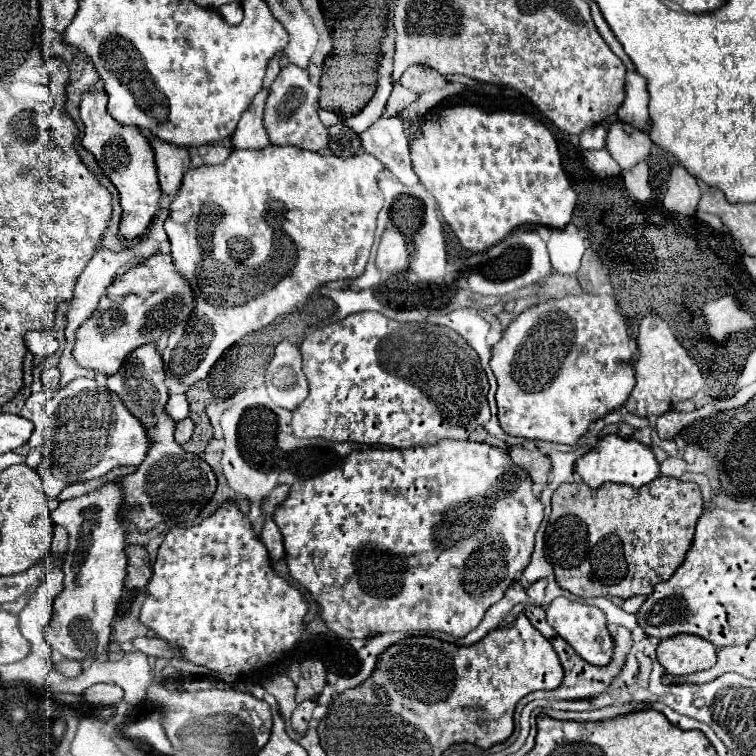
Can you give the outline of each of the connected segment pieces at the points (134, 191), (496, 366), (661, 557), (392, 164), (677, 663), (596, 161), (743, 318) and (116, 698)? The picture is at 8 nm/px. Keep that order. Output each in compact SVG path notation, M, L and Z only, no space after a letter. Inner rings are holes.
M88 90L82 94L80 102L80 118L84 122L84 136L82 146L96 156L102 170L108 174L112 184L120 192L120 204L122 204L122 222L120 222L120 234L124 238L136 238L146 232L150 226L156 210L158 210L158 198L160 198L160 186L158 186L158 174L156 174L156 162L154 162L154 150L146 136L136 126L122 126L110 114L106 112L108 94L102 90Z
M598 294L554 298L524 310L504 330L504 336L492 348L490 368L498 380L498 420L506 434L574 446L580 436L586 434L590 422L620 408L628 400L636 382L636 340L630 338L626 320L618 312L616 300L600 300L602 296Z
M658 476L642 488L610 482L596 490L584 482L560 484L552 496L552 514L546 526L546 530L552 530L548 534L546 556L556 566L554 574L558 586L580 598L618 596L626 600L636 594L650 594L654 584L668 580L682 564L694 538L694 528L702 514L702 506L704 502L696 484L668 476Z
M382 116L378 122L374 122L366 132L360 134L362 138L362 148L364 152L370 152L378 160L384 162L384 166L404 184L414 186L418 184L418 176L412 170L412 160L410 160L410 150L408 150L408 136L406 136L406 126L402 118L396 116Z
M676 634L658 644L656 658L672 676L708 670L716 664L716 648L694 634Z
M604 148L602 150L592 150L592 152L584 154L584 162L600 178L610 178L610 176L618 174L616 162L610 160L610 156L608 156L608 152Z
M720 296L702 306L702 316L712 340L726 340L732 334L754 328L754 320L732 296Z
M94 684L82 692L82 698L92 704L114 706L124 698L124 690L116 684Z

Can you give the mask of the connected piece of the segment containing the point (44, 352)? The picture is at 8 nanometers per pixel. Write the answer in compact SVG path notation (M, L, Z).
M28 332L26 346L32 354L42 356L42 358L50 358L58 350L58 340L50 332Z

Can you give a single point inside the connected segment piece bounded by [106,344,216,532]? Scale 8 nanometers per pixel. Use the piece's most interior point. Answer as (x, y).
(171, 485)

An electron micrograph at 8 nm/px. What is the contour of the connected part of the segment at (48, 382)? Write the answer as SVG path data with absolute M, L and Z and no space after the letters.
M48 368L48 370L44 370L42 372L42 384L46 386L46 388L56 388L58 386L58 380L60 380L60 372L58 372L58 368Z

